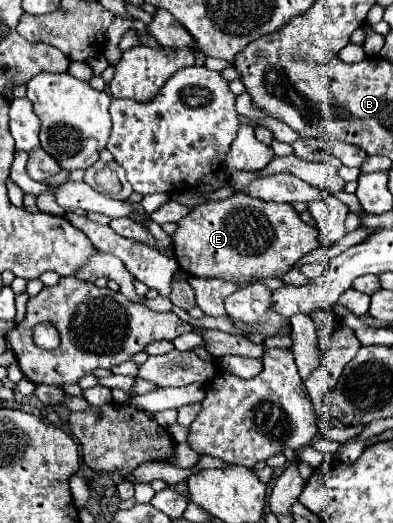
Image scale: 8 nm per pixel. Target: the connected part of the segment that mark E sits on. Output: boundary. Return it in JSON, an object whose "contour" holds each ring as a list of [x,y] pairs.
{"contour":[[[234,193],[224,201],[206,201],[178,221],[172,233],[174,257],[180,269],[202,279],[226,279],[246,287],[256,279],[284,277],[298,259],[320,247],[316,227],[306,225],[290,203],[254,199]]]}

